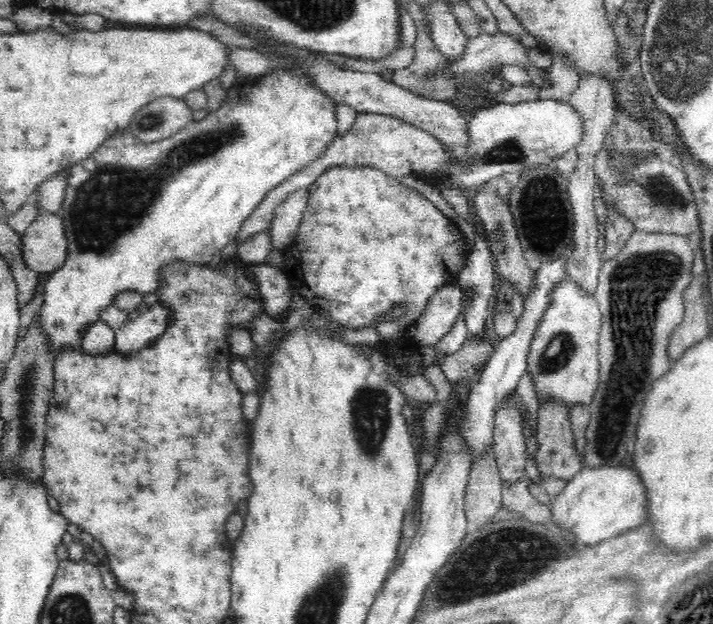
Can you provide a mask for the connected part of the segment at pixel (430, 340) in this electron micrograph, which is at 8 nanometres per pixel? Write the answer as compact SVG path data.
M457 280L436 288L425 313L411 326L410 333L422 347L435 347L452 330L462 310L463 288Z

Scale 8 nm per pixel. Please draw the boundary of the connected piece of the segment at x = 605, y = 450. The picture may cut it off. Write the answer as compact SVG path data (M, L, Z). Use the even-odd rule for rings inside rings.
M634 232L618 256L603 263L595 292L603 314L599 336L600 378L594 398L588 405L590 420L585 431L584 466L591 469L618 466L626 458L628 442L637 433L646 395L654 382L673 365L668 359L668 340L684 316L683 294L692 282L690 272L694 259L688 236Z

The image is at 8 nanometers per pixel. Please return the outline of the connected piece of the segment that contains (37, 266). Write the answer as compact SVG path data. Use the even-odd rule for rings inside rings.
M40 213L21 235L20 254L28 268L39 273L58 270L68 254L62 217Z

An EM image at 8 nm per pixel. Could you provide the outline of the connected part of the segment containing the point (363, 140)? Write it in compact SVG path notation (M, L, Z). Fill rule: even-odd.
M361 113L356 117L355 125L350 132L343 137L336 137L331 145L328 145L324 156L314 162L312 166L304 167L304 170L296 176L292 176L288 182L277 186L268 194L266 200L244 222L237 235L240 243L250 239L254 234L269 231L273 224L275 209L288 200L290 194L296 194L298 190L309 190L310 185L314 185L324 172L328 172L332 167L372 167L375 170L384 172L393 178L413 177L433 185L436 180L448 180L448 170L452 166L451 156L448 149L443 146L443 142L432 136L429 132L406 122L401 118L390 115Z

